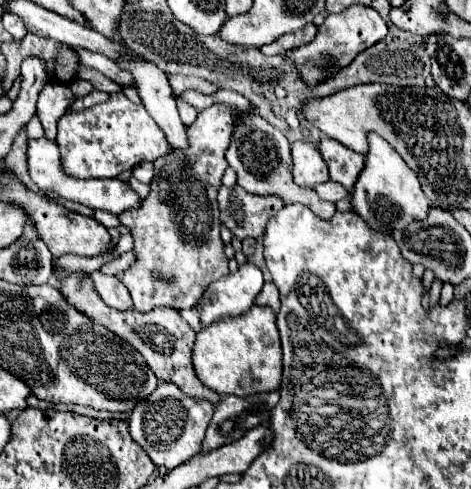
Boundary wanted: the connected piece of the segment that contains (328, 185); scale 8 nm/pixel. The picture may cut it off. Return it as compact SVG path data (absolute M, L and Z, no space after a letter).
M332 180L316 186L316 192L318 192L318 196L320 196L322 200L330 200L330 202L338 202L340 198L344 198L344 196L348 194L340 184L336 184L336 182L332 182Z

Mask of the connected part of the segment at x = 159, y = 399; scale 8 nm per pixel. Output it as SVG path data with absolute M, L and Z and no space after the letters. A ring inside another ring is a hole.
M160 382L158 388L144 402L138 402L136 408L130 412L130 434L156 466L166 466L168 470L172 470L200 452L212 412L214 404L206 400L194 402L192 398L186 398L184 392L176 390L174 384ZM190 404L198 408L190 408Z

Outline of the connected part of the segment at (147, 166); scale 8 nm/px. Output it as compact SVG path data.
M140 162L138 166L134 166L134 176L142 182L150 182L152 176L156 176L156 168L152 162Z

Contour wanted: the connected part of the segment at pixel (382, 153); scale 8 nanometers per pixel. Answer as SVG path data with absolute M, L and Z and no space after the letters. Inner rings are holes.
M370 134L368 144L370 152L366 154L366 166L360 172L352 192L352 210L358 212L372 230L380 232L404 230L410 222L424 220L428 216L430 204L420 188L418 176L400 158L400 154L396 154L396 150L378 134Z

